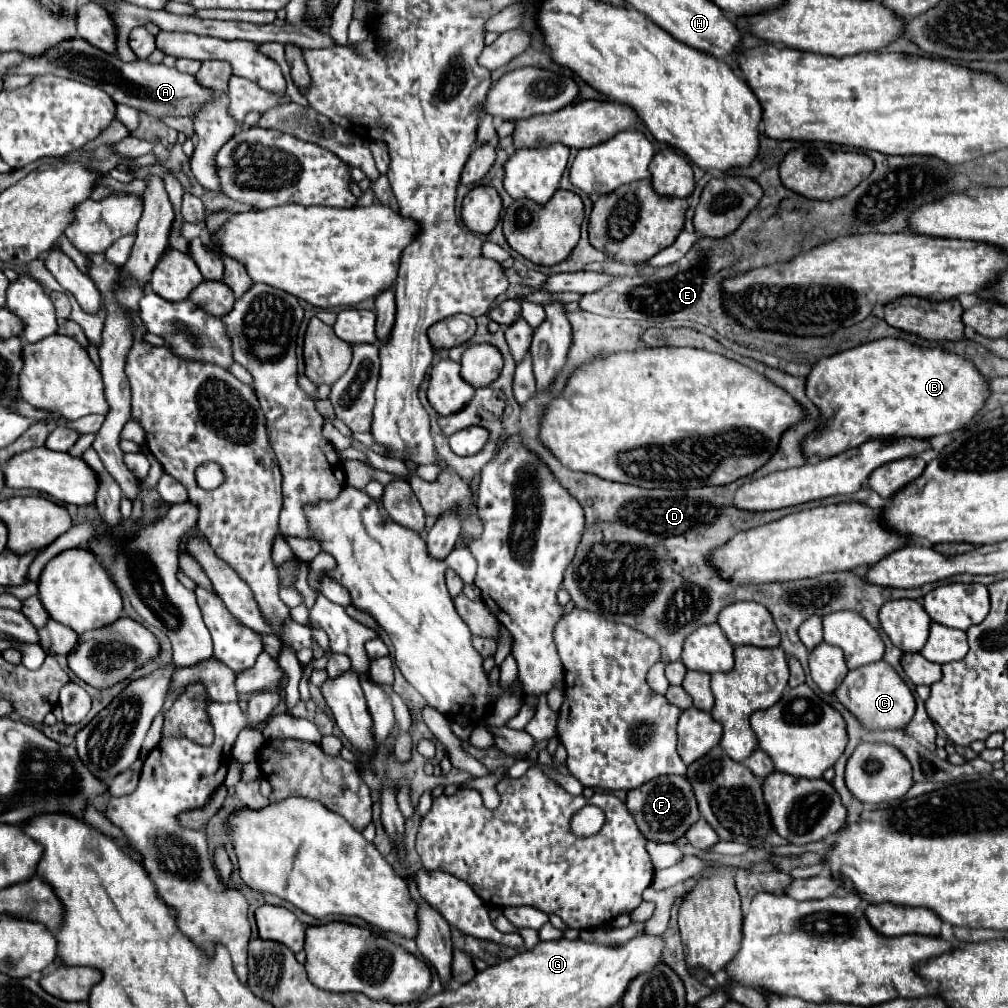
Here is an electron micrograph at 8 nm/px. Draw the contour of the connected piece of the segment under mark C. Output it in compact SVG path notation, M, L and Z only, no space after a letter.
M885 661L869 663L859 669L847 673L843 683L835 691L841 705L845 705L855 719L869 731L889 731L889 729L905 729L911 723L915 713L915 699L905 681L887 665Z

